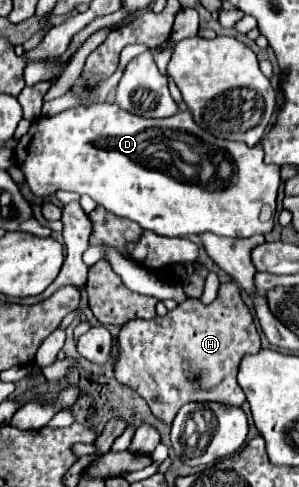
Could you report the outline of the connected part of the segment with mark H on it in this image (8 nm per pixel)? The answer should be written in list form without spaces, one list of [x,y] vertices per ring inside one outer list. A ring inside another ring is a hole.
[[[235,282],[219,286],[217,298],[211,304],[203,304],[199,298],[187,298],[175,310],[151,320],[131,320],[119,332],[119,360],[115,362],[115,378],[121,384],[137,390],[149,404],[155,418],[163,424],[171,424],[173,416],[187,402],[219,402],[241,406],[245,402],[243,390],[237,384],[237,368],[245,354],[259,352],[259,334],[253,324],[253,316],[245,306]]]

